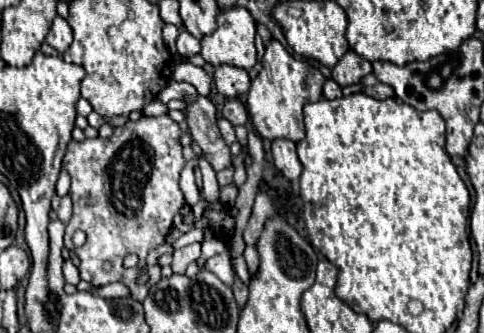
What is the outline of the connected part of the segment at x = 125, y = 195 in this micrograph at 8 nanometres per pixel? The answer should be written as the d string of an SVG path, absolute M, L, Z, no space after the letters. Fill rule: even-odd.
M163 114L117 126L111 138L97 136L93 140L69 142L63 168L71 176L69 196L73 202L73 216L65 230L65 246L73 248L71 236L75 230L87 234L77 256L81 258L81 278L91 286L123 282L131 298L143 302L149 288L161 280L159 264L153 266L151 280L145 286L137 284L137 274L147 264L147 254L163 242L173 216L185 204L179 190L179 174L185 168L183 146L179 142L181 134L179 124ZM127 254L137 254L139 266L125 268L123 260Z

